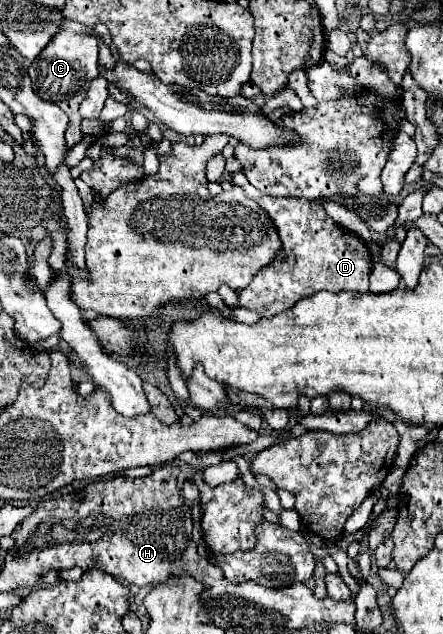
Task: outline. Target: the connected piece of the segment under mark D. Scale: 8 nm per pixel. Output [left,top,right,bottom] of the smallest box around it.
[233,172,373,318]

